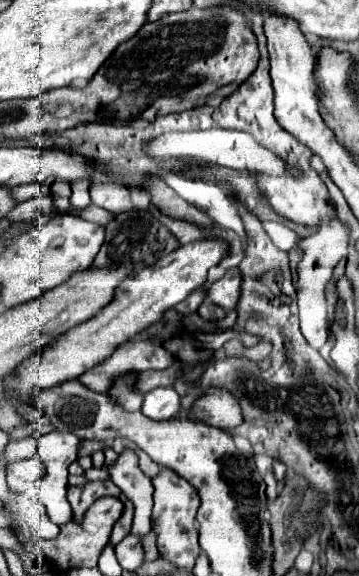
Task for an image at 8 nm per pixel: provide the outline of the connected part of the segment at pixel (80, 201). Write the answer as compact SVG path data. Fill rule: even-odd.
M73 182L73 184L71 184L71 190L73 190L73 194L71 194L71 198L69 198L71 208L83 210L83 208L91 206L89 192L87 192L87 190L89 190L89 184L85 184L85 182Z

